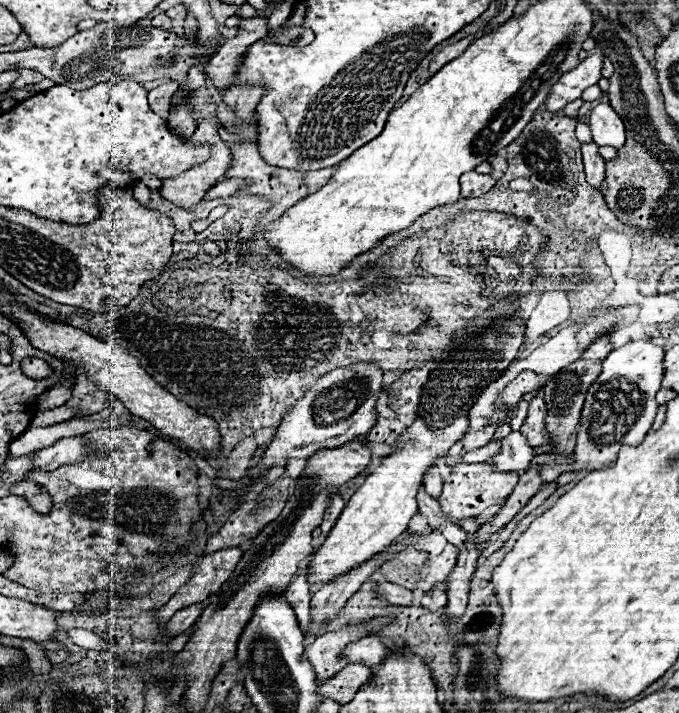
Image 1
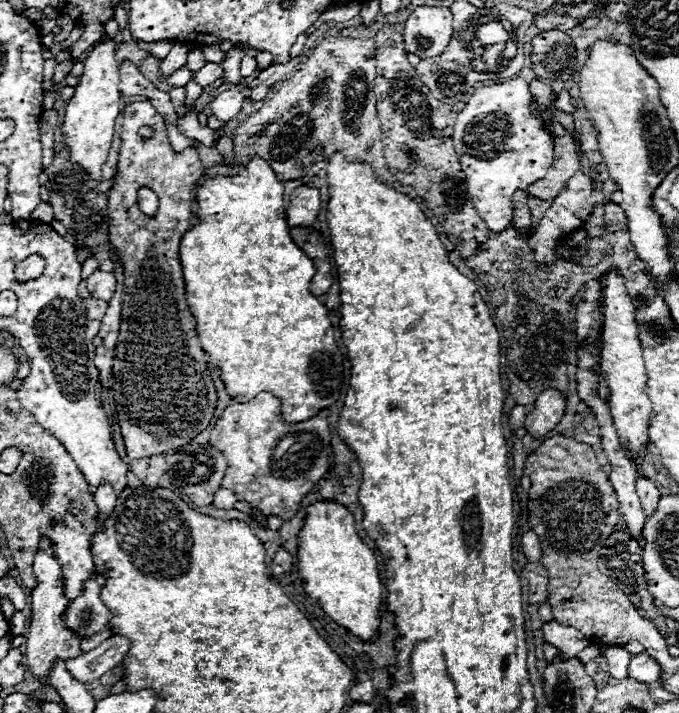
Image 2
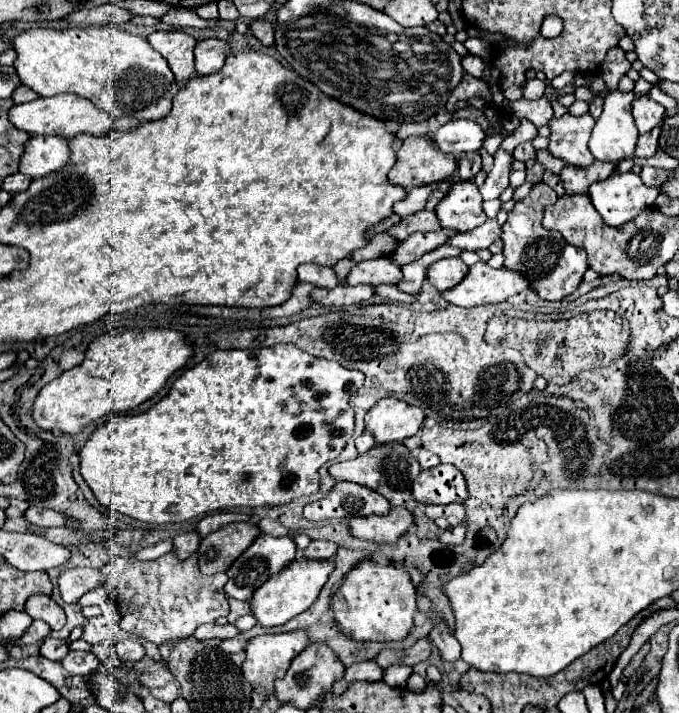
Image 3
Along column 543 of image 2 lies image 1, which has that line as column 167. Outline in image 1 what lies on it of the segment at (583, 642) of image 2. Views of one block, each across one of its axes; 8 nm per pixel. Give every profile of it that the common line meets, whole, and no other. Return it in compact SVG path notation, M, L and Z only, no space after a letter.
M200 602L200 604L192 604L192 606L186 606L186 608L178 610L178 612L170 618L170 622L168 622L168 626L166 626L166 632L172 634L172 636L186 632L186 630L198 620L198 616L200 616L200 612L202 612L202 606L204 606L204 604Z

